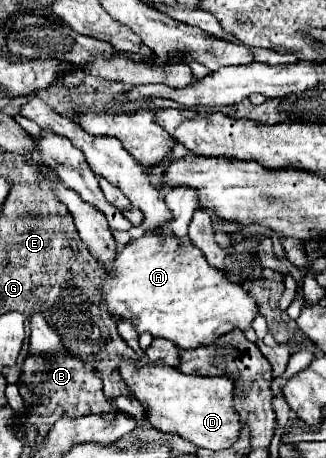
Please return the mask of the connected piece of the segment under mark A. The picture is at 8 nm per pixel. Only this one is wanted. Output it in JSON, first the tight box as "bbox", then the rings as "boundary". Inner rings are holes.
{"bbox":[99,233,259,349],"boundary":[[[149,233],[141,239],[133,239],[129,245],[121,247],[115,259],[113,273],[107,273],[105,283],[99,287],[107,301],[107,309],[113,317],[129,319],[137,333],[151,333],[153,337],[163,337],[173,341],[181,349],[195,349],[207,345],[217,337],[241,329],[251,329],[251,321],[259,315],[255,299],[239,285],[229,281],[219,269],[209,267],[205,255],[191,243],[183,243],[173,233]]]}

